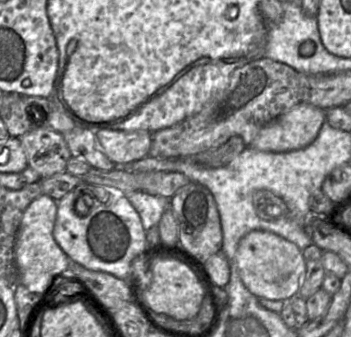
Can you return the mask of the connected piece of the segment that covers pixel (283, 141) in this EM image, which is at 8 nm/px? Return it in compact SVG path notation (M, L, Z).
M299 104L265 125L250 146L273 153L303 149L315 141L325 121L326 110Z

